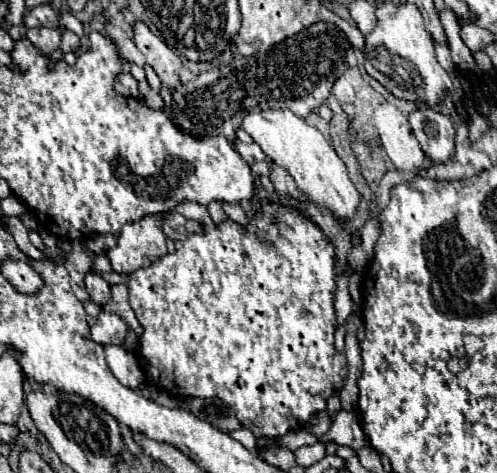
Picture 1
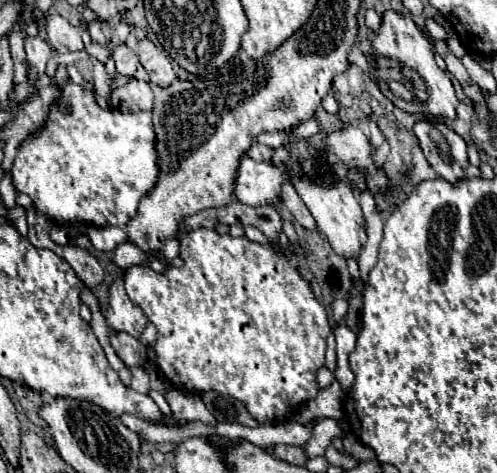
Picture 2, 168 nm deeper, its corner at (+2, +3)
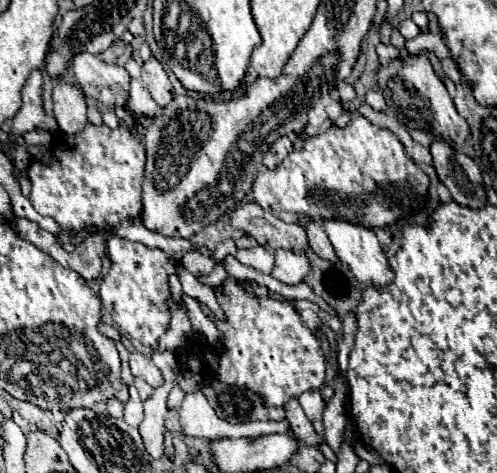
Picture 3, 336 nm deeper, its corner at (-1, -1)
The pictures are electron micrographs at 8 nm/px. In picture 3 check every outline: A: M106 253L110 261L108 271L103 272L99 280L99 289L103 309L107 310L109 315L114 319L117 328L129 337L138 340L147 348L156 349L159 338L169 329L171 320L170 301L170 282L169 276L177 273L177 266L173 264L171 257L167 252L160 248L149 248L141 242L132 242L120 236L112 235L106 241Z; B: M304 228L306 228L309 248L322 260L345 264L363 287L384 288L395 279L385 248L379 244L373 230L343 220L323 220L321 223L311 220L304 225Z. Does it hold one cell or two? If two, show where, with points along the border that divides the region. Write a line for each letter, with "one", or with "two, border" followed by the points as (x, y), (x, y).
A: one
B: two, border (321, 223), (330, 243), (340, 262)

